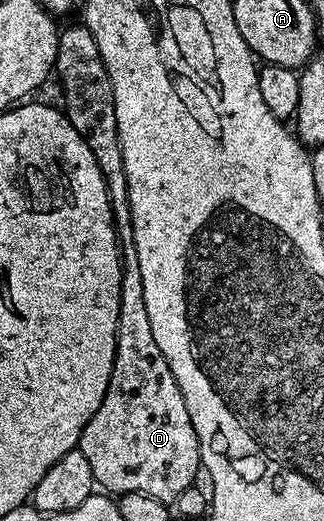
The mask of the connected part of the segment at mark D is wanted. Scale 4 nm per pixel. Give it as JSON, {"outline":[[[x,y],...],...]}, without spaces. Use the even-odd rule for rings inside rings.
{"outline":[[[78,24],[78,26],[68,27],[67,30],[65,27],[59,33],[58,55],[54,61],[53,73],[56,78],[58,74],[58,82],[62,85],[61,105],[64,107],[65,116],[72,124],[72,128],[80,132],[80,140],[84,140],[84,144],[92,148],[92,156],[96,156],[96,168],[100,168],[100,176],[104,176],[104,188],[108,192],[108,204],[112,208],[116,244],[122,265],[120,312],[116,324],[112,372],[108,380],[108,388],[104,392],[104,400],[100,408],[96,408],[92,420],[88,420],[77,449],[82,450],[84,456],[88,456],[92,476],[103,491],[114,496],[121,496],[127,492],[140,492],[161,502],[174,504],[185,489],[195,485],[194,477],[200,474],[200,467],[203,465],[202,453],[196,440],[196,428],[192,428],[188,408],[184,408],[184,396],[176,384],[176,376],[172,376],[172,368],[168,368],[168,360],[164,360],[164,352],[160,352],[160,347],[152,337],[148,308],[144,308],[144,280],[140,276],[140,256],[136,256],[136,240],[128,200],[128,180],[124,172],[124,152],[120,148],[120,132],[116,128],[116,104],[112,92],[112,80],[108,76],[108,68],[104,68],[104,60],[100,56],[96,36],[92,36],[87,26]]]}

